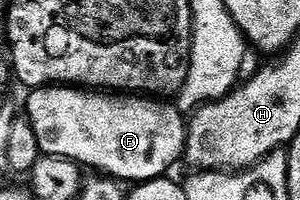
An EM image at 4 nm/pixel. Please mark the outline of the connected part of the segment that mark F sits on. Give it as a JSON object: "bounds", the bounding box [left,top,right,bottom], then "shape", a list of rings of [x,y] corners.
{"bounds":[27,86,187,182],"shape":[[[46,86],[43,88],[34,88],[29,95],[29,116],[27,122],[33,127],[33,137],[37,140],[37,145],[42,153],[47,156],[62,156],[64,160],[71,160],[78,166],[93,168],[98,173],[104,174],[118,182],[133,180],[132,182],[144,182],[147,180],[160,180],[166,175],[165,172],[172,166],[176,160],[182,159],[185,151],[185,133],[187,131],[187,120],[182,113],[178,112],[172,103],[162,102],[157,98],[146,98],[141,94],[102,94],[97,90],[82,90],[77,86]]]}

